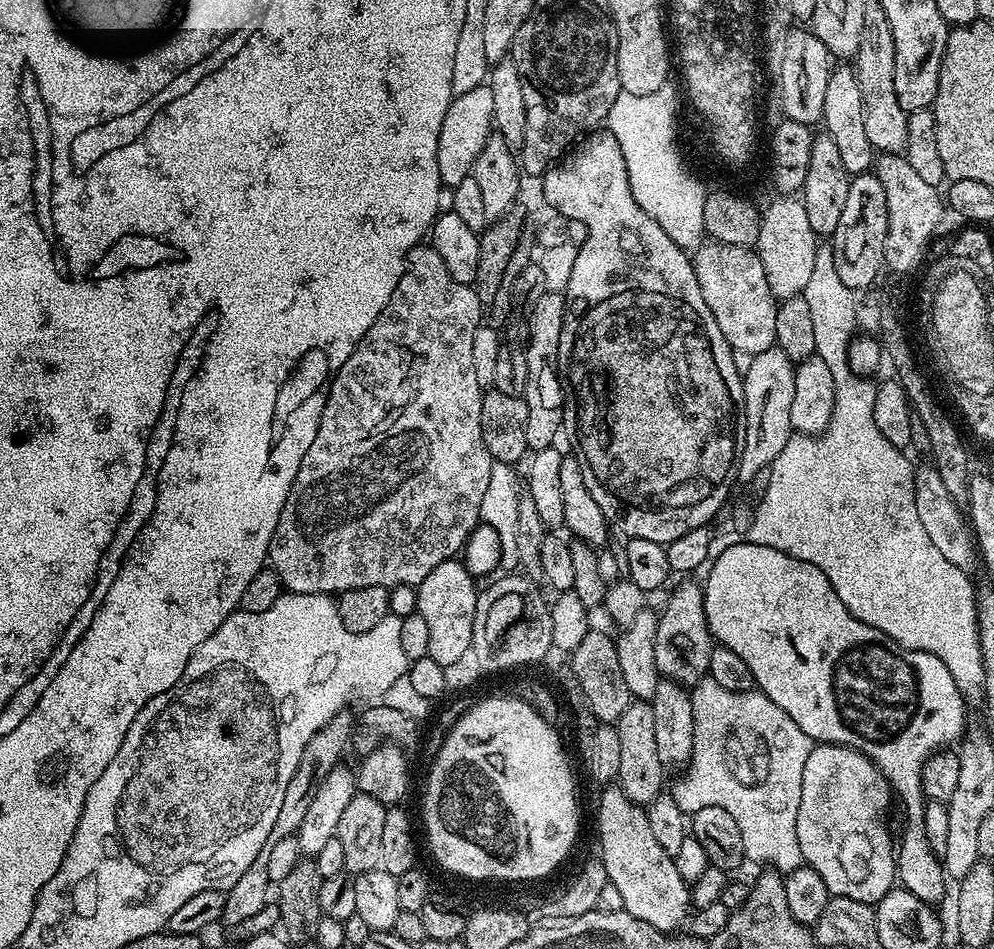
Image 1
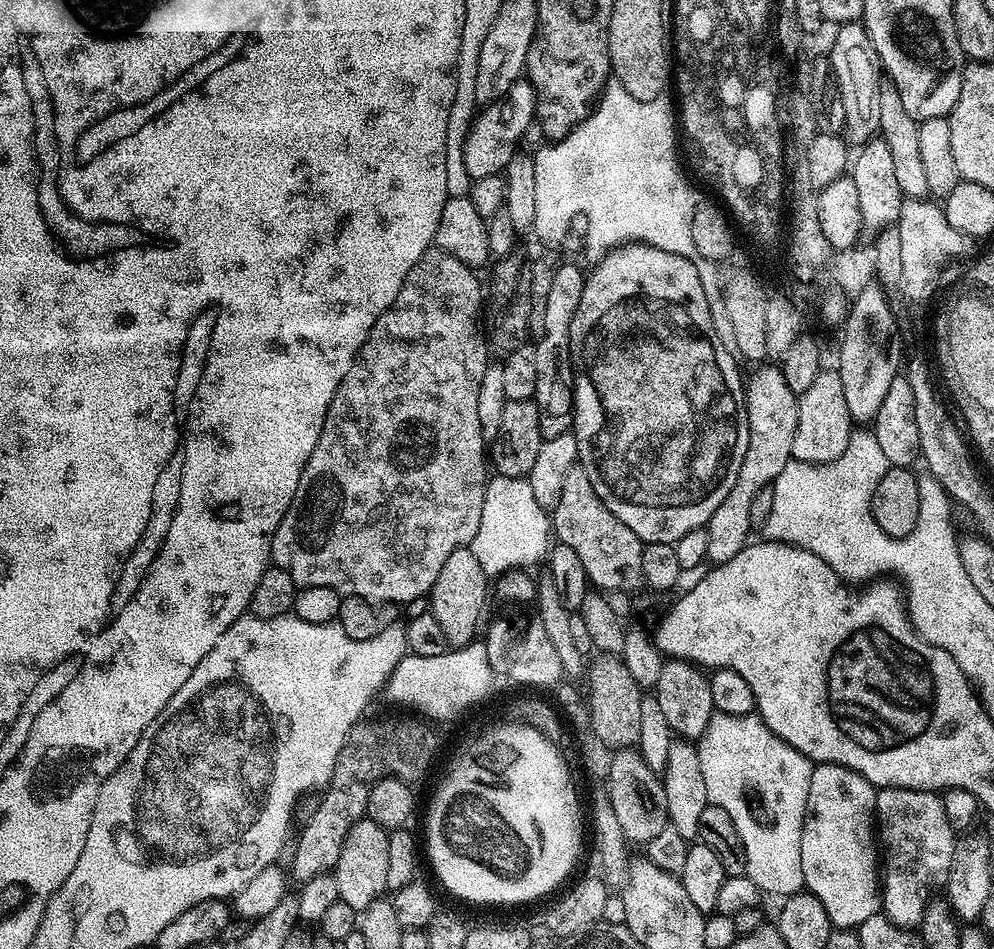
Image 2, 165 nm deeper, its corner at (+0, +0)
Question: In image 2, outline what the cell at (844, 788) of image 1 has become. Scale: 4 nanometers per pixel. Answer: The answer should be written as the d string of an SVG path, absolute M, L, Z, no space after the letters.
M816 764L810 774L808 809L802 826L802 874L805 889L822 902L836 930L859 929L866 918L882 908L882 883L876 873L878 840L874 835L877 795L870 781L846 766Z

